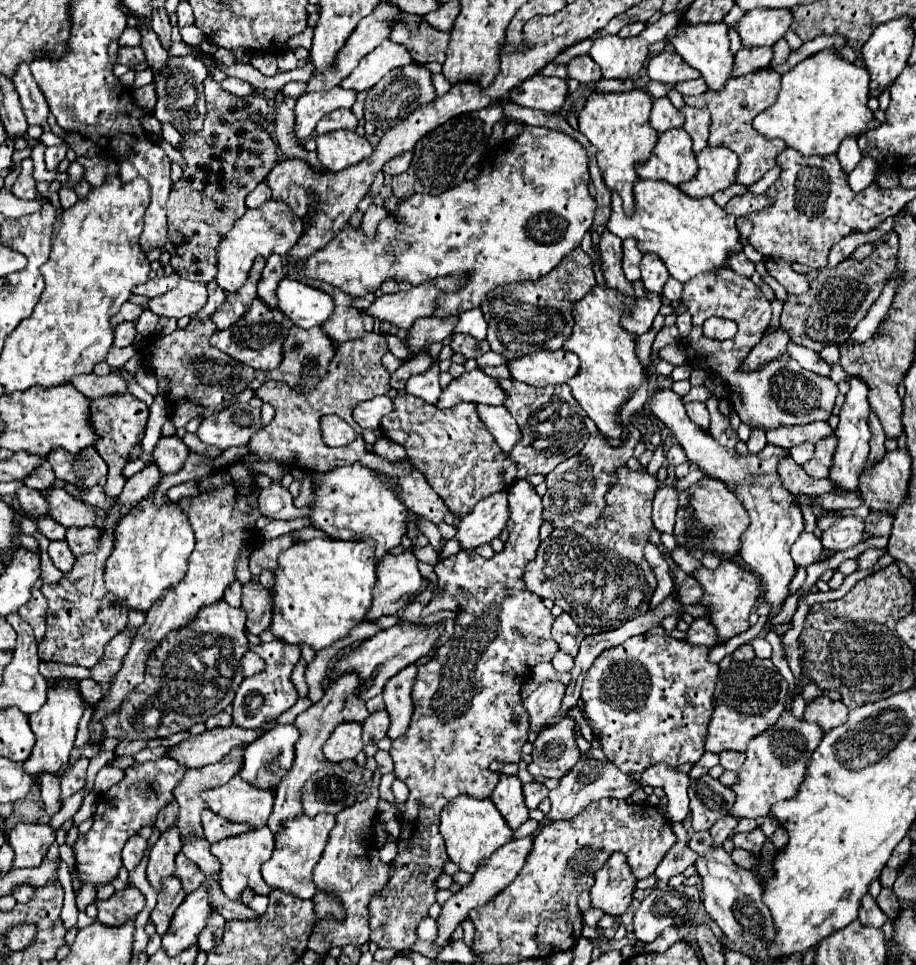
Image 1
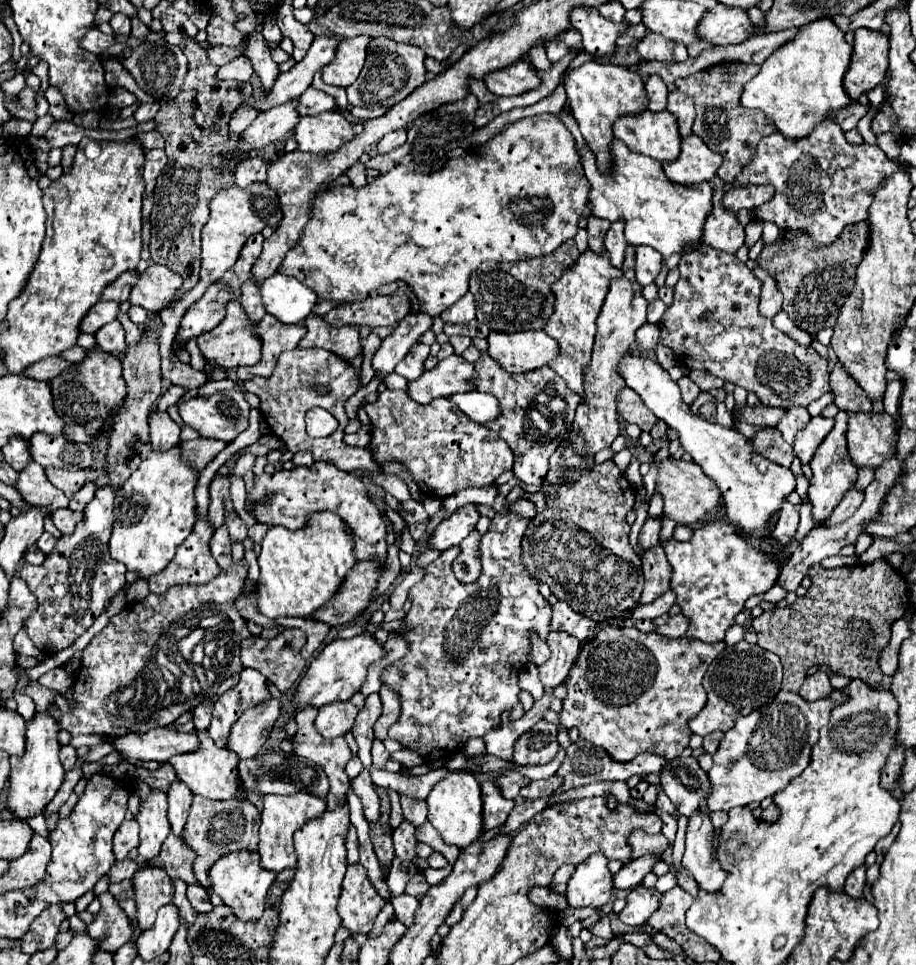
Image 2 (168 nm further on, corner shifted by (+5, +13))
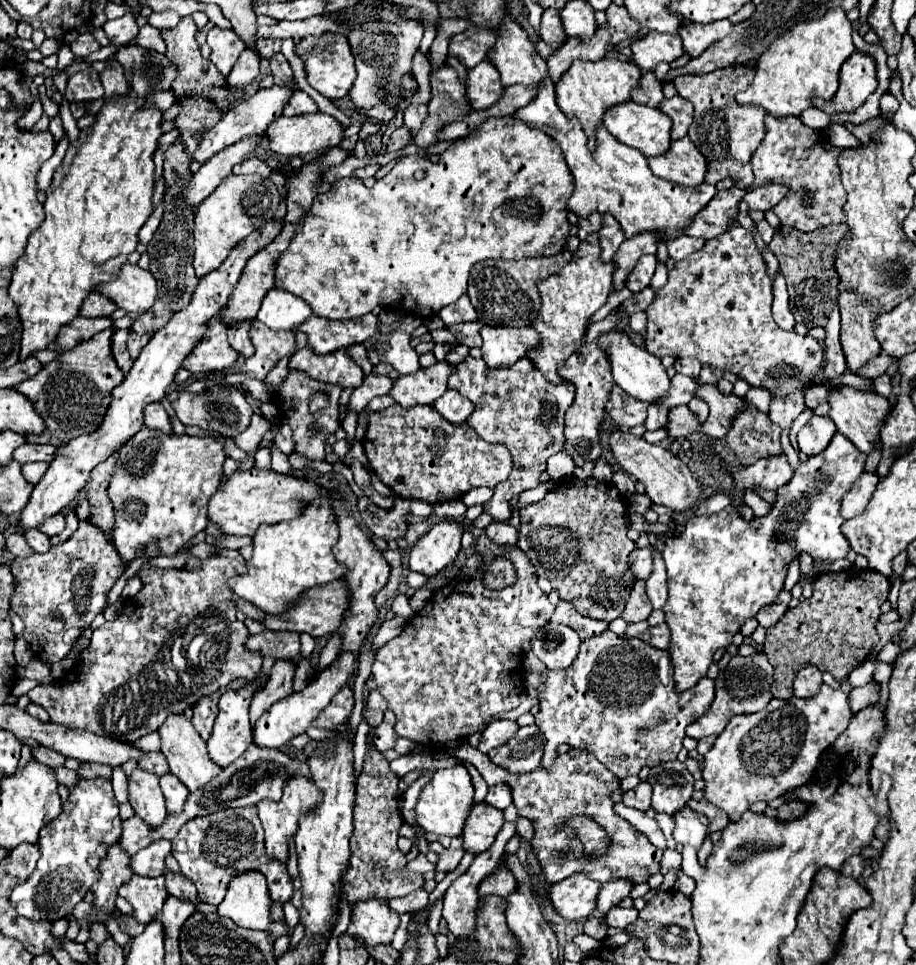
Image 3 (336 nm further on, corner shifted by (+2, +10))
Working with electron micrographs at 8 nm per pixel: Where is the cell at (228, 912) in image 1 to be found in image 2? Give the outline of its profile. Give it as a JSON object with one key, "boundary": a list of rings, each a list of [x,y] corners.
{"boundary":[[[169,833],[169,837],[161,847],[161,853],[155,859],[151,859],[151,865],[165,869],[169,877],[179,877],[185,883],[197,885],[195,875],[191,871],[193,859],[195,859],[195,853],[189,851],[187,845],[175,833]]]}

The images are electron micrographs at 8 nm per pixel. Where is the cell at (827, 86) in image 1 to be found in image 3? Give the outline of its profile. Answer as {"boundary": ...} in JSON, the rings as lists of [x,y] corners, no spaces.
{"boundary":[[[830,10],[830,12],[826,12],[826,16],[822,16],[814,22],[798,24],[798,28],[794,26],[794,30],[788,30],[786,34],[778,36],[768,46],[768,50],[758,58],[756,76],[744,92],[738,92],[738,102],[744,106],[760,106],[776,118],[800,116],[804,110],[814,108],[816,98],[822,98],[822,100],[834,98],[834,94],[838,92],[838,86],[840,86],[840,78],[838,78],[840,68],[854,50],[856,50],[856,46],[852,42],[852,24],[846,18],[844,10]]]}

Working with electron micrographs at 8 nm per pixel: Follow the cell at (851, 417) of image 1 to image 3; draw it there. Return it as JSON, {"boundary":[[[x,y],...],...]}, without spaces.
{"boundary":[[[836,432],[828,448],[822,450],[818,456],[808,458],[806,464],[802,462],[800,468],[794,472],[794,478],[776,492],[778,502],[774,504],[770,514],[746,522],[742,516],[738,516],[734,508],[726,508],[718,514],[690,518],[680,536],[668,536],[664,540],[662,556],[668,570],[668,602],[664,606],[664,614],[666,624],[672,632],[668,652],[672,656],[674,680],[680,692],[688,690],[702,676],[706,676],[714,652],[718,648],[726,648],[732,642],[732,636],[740,630],[746,618],[756,616],[762,606],[774,602],[784,586],[788,564],[796,554],[808,552],[814,560],[836,560],[844,558],[850,552],[850,542],[842,534],[844,518],[840,518],[840,500],[862,476],[864,462],[866,456],[858,454],[858,450],[850,446],[850,440]]]}

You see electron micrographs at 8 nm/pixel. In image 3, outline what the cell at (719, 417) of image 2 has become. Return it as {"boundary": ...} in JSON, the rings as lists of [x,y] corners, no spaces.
{"boundary":[[[676,406],[668,414],[668,430],[670,430],[670,436],[674,436],[674,438],[688,436],[694,432],[700,432],[702,422],[688,406]]]}

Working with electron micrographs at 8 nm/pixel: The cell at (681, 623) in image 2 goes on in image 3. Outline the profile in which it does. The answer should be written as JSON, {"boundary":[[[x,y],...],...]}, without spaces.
{"boundary":[[[666,624],[652,626],[642,634],[642,638],[644,638],[646,644],[652,644],[652,646],[662,648],[662,650],[668,650],[668,646],[670,646],[670,628]]]}

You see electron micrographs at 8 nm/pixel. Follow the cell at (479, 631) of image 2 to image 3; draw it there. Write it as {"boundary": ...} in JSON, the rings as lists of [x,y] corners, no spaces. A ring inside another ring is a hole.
{"boundary":[[[482,534],[476,538],[474,552],[482,556],[482,564],[476,574],[456,574],[454,580],[434,590],[426,606],[406,620],[406,628],[376,652],[372,678],[378,686],[378,692],[388,702],[388,708],[392,708],[396,714],[394,728],[398,736],[410,740],[462,740],[470,734],[484,732],[496,714],[508,712],[520,704],[520,692],[524,688],[522,644],[526,640],[532,642],[542,626],[550,622],[554,606],[538,588],[536,570],[518,546],[500,546]],[[496,558],[506,558],[512,562],[516,570],[516,584],[500,590],[492,590],[484,584],[486,570]]]}

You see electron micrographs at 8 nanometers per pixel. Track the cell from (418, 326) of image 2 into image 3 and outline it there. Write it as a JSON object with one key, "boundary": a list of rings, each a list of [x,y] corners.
{"boundary":[[[386,362],[376,364],[374,370],[372,370],[372,374],[368,374],[368,376],[364,378],[364,382],[362,382],[362,384],[354,390],[354,394],[350,396],[348,408],[360,412],[374,396],[388,394],[388,392],[390,392],[390,386],[392,386],[390,372],[392,372],[392,366],[390,366],[390,364],[386,364]]]}

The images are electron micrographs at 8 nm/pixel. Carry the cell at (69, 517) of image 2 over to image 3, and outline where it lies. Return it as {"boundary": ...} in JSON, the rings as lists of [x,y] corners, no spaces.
{"boundary":[[[56,514],[56,516],[48,518],[48,520],[46,520],[46,522],[40,526],[40,530],[42,530],[44,534],[48,534],[48,536],[60,534],[64,528],[66,528],[66,520],[64,520],[64,514]]]}

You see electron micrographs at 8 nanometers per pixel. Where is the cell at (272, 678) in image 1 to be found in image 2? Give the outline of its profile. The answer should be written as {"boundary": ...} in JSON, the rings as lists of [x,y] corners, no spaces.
{"boundary":[[[243,669],[239,683],[225,691],[213,705],[213,719],[209,735],[217,747],[227,747],[231,725],[241,717],[247,707],[269,699],[271,693],[265,685],[265,677],[255,669]]]}

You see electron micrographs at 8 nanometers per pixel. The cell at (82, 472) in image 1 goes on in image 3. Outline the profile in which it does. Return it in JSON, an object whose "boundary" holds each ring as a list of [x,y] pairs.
{"boundary":[[[26,442],[18,450],[14,450],[14,460],[28,464],[28,462],[52,462],[56,448],[50,444],[30,444]]]}

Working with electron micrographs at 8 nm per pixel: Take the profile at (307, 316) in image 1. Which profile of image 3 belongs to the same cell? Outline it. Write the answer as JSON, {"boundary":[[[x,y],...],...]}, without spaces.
{"boundary":[[[272,288],[262,300],[256,320],[264,322],[270,330],[292,330],[300,326],[310,314],[312,308],[304,298],[282,288]]]}

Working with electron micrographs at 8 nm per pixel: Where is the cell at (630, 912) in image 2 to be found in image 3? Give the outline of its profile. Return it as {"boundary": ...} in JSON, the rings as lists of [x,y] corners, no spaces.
{"boundary":[[[612,908],[608,914],[606,914],[606,924],[608,926],[616,926],[616,928],[626,928],[630,924],[634,924],[638,920],[638,910],[636,908],[630,908],[630,910],[624,910],[624,908]]]}

